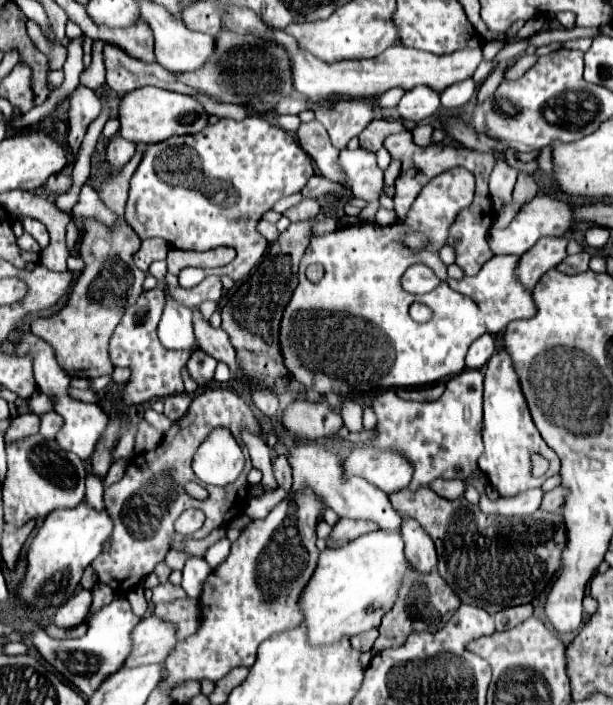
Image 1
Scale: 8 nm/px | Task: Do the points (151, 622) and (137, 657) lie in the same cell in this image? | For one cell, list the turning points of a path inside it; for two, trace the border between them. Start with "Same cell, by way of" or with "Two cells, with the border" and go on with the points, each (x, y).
Same cell, by way of (139, 652)

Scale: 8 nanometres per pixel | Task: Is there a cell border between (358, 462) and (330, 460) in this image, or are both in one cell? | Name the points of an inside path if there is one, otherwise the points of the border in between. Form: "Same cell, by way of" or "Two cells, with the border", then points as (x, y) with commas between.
Two cells, with the border (343, 461), (342, 469), (345, 480), (350, 480), (352, 477), (362, 478), (390, 496)

